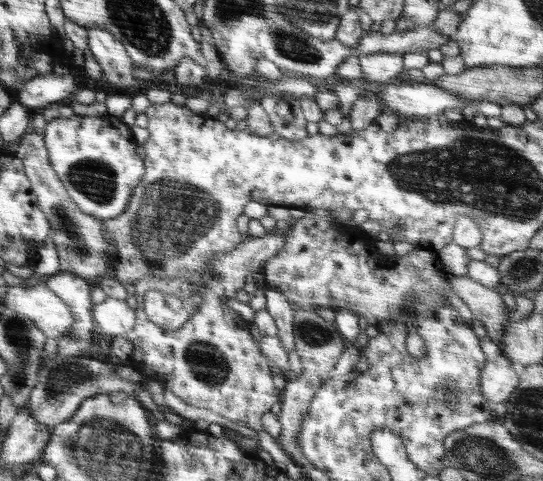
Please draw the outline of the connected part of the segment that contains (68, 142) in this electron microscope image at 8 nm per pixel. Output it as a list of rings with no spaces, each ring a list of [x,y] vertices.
[[[74,113],[69,117],[57,117],[47,121],[44,132],[44,142],[48,149],[49,162],[57,178],[61,179],[67,194],[81,209],[81,212],[100,219],[111,219],[125,212],[133,188],[145,174],[144,160],[136,153],[138,145],[131,129],[123,123],[120,117],[105,114],[103,117],[87,116]]]

